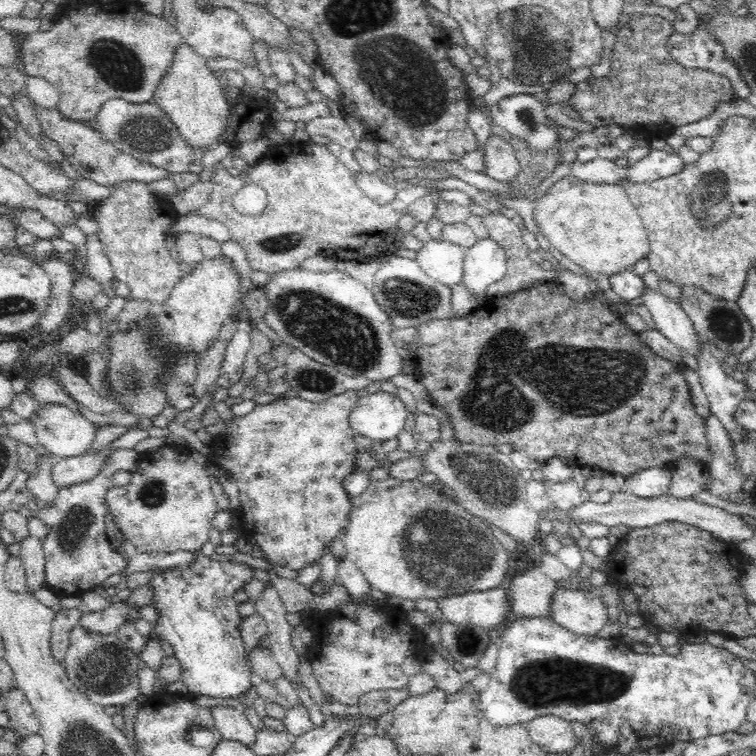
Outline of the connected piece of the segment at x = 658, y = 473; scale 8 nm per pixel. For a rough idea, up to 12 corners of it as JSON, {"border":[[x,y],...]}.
{"border":[[668,468],[629,476],[624,489],[639,497],[667,494]]}

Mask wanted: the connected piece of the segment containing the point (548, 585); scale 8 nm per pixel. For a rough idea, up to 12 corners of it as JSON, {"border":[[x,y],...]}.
{"border":[[539,567],[512,572],[513,615],[550,617],[556,582]]}

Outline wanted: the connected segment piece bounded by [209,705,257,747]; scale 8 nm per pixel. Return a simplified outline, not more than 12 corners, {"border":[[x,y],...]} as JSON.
{"border":[[218,705],[209,711],[224,739],[248,747],[256,727],[240,710]]}

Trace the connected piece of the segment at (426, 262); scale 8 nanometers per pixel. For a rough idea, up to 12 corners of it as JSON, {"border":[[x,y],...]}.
{"border":[[430,240],[416,260],[434,280],[462,282],[467,249]]}

